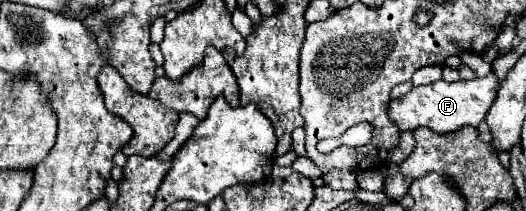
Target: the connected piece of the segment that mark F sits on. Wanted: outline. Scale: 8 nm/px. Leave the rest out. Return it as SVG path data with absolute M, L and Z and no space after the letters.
M491 70L483 78L461 80L461 82L433 82L429 86L417 86L401 100L391 102L391 120L399 126L399 130L415 130L419 126L431 128L435 134L451 134L465 126L477 128L485 118L487 108L495 102L497 96L497 74Z

